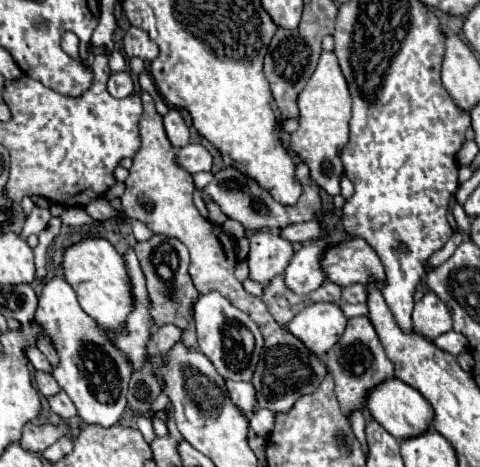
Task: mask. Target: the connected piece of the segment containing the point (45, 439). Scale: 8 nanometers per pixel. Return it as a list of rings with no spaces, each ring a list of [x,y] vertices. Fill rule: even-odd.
[[[27,423],[23,429],[23,437],[21,437],[21,447],[29,449],[29,451],[43,451],[45,447],[53,445],[55,441],[59,441],[59,437],[67,437],[71,441],[75,441],[75,437],[79,435],[79,427],[69,427],[67,423],[59,423],[59,425],[31,425]]]

